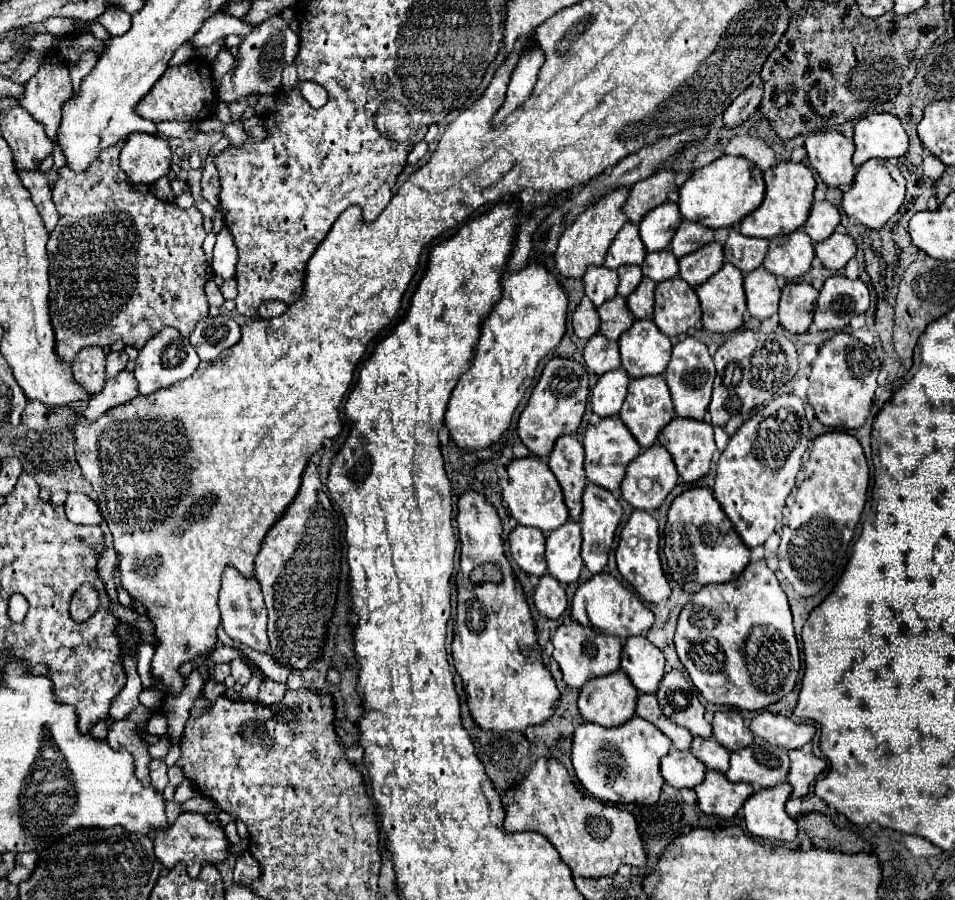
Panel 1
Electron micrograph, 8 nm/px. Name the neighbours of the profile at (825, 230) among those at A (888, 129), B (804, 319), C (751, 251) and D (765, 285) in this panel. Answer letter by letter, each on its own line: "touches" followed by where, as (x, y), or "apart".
A: apart
B: apart
C: apart
D: apart

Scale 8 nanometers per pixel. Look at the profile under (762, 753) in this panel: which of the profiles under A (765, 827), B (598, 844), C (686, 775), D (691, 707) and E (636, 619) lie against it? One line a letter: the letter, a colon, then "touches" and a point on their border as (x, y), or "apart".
A: touches (771, 787)
B: apart
C: apart
D: apart
E: apart

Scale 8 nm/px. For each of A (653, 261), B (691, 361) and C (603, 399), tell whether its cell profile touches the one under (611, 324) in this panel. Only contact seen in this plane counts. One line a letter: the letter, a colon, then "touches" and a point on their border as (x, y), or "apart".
A: apart
B: apart
C: apart

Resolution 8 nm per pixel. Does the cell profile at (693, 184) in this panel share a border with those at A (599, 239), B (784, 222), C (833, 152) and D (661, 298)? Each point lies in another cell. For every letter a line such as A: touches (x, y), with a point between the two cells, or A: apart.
A: apart
B: touches (760, 203)
C: apart
D: apart

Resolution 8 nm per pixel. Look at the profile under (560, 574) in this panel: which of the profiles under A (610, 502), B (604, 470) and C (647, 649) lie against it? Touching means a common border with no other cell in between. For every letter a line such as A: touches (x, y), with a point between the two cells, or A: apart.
A: touches (581, 544)
B: apart
C: apart

